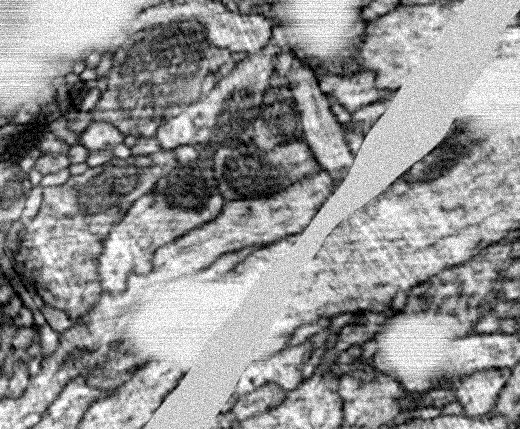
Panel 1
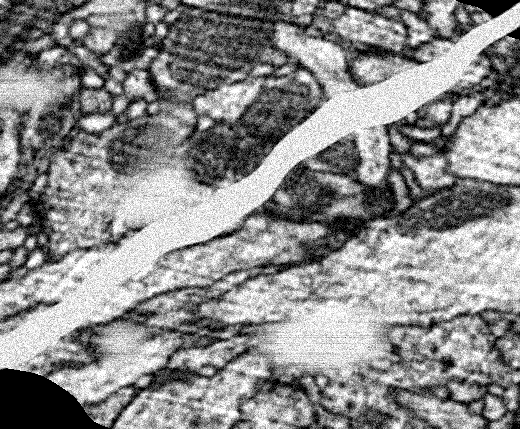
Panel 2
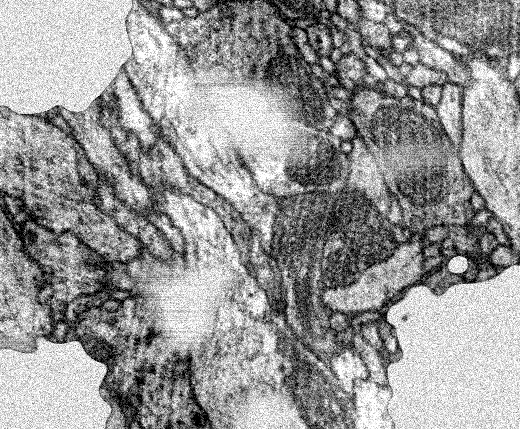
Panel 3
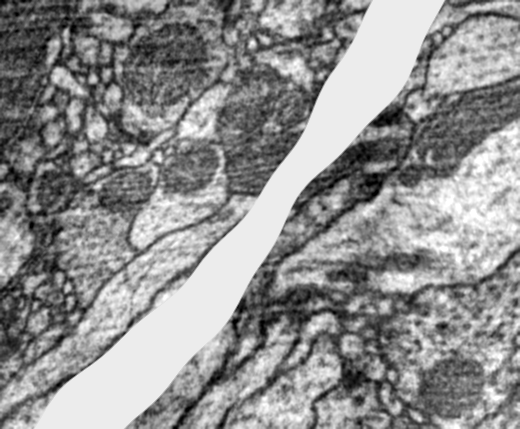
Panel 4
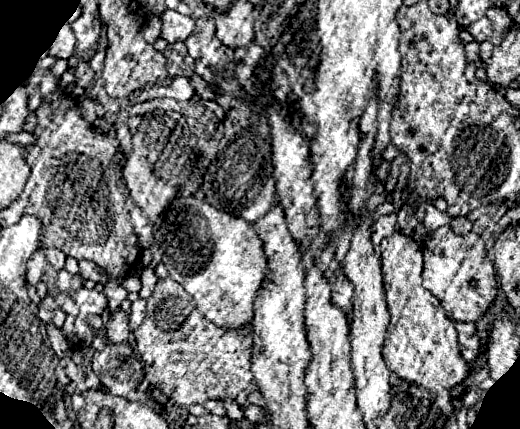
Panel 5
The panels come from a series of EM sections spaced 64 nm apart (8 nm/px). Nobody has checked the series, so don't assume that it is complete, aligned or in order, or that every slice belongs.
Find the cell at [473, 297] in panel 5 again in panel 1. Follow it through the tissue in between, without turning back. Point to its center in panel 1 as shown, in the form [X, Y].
[370, 399]

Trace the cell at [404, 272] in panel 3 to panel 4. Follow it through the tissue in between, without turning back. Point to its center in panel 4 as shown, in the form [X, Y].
[295, 68]

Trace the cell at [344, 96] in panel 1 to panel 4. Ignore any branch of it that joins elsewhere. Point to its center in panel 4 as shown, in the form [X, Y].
[417, 108]

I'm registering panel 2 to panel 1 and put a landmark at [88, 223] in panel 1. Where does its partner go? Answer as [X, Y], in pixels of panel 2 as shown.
[109, 183]

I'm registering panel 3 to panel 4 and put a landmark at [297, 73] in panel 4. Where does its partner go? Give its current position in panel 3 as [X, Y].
[371, 289]

